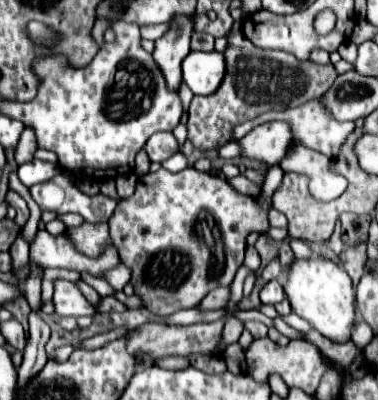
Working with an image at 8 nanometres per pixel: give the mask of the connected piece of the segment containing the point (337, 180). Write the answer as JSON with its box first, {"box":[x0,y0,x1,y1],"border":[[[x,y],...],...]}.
{"box":[279,146,347,202],"border":[[[307,146],[295,148],[281,160],[279,166],[283,172],[305,174],[309,178],[311,194],[321,202],[333,200],[347,190],[347,178],[331,170],[331,158]]]}

